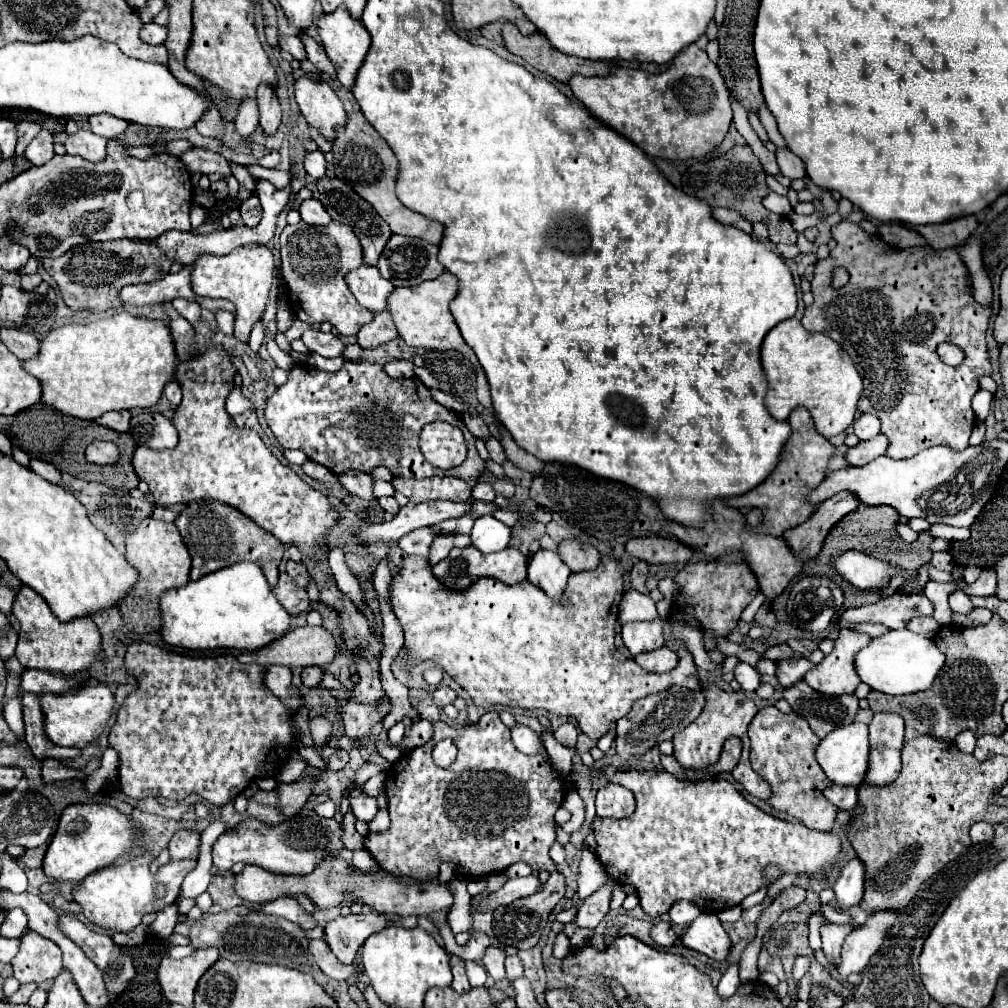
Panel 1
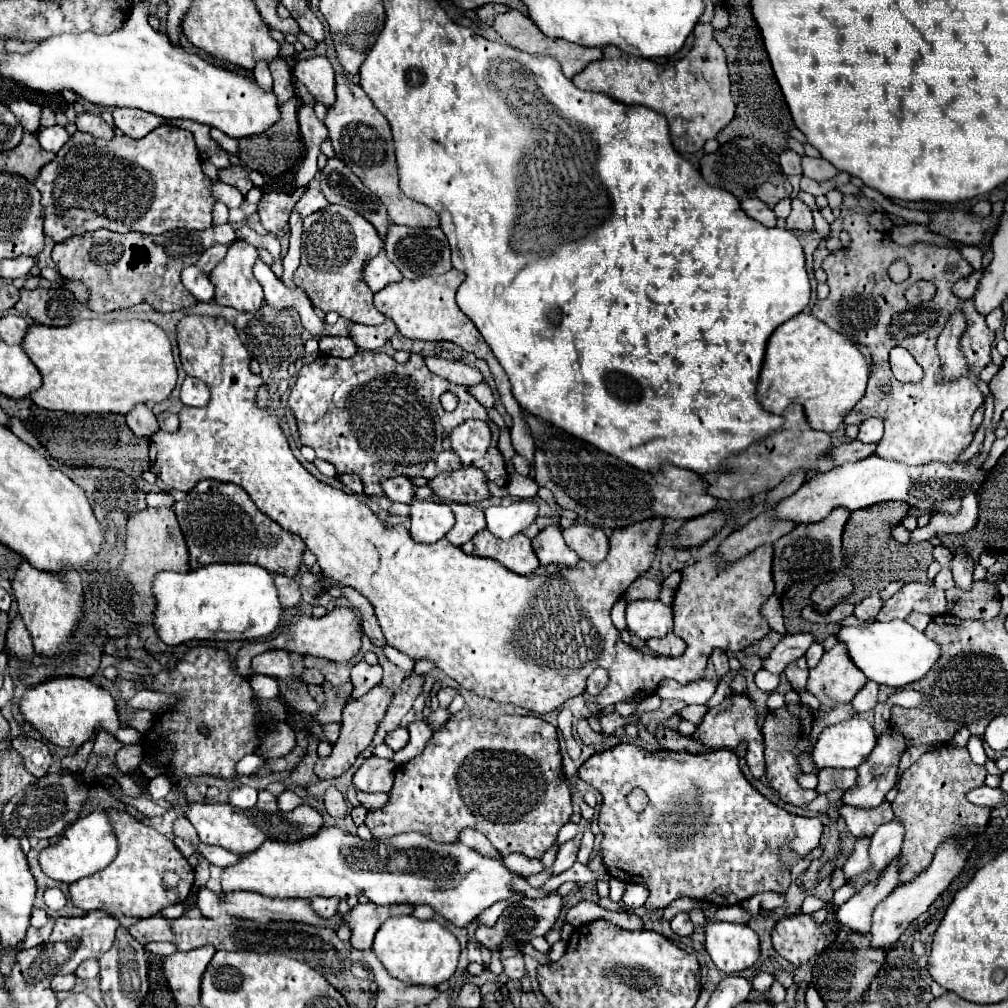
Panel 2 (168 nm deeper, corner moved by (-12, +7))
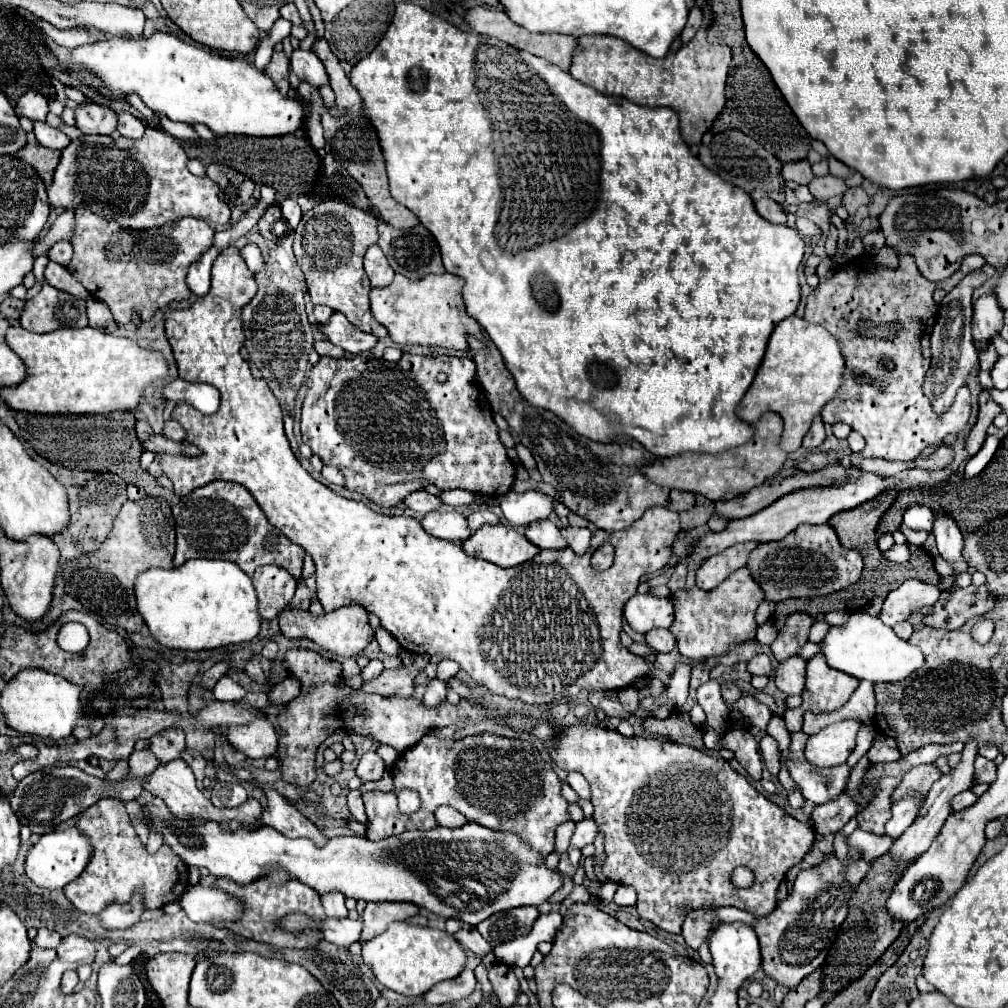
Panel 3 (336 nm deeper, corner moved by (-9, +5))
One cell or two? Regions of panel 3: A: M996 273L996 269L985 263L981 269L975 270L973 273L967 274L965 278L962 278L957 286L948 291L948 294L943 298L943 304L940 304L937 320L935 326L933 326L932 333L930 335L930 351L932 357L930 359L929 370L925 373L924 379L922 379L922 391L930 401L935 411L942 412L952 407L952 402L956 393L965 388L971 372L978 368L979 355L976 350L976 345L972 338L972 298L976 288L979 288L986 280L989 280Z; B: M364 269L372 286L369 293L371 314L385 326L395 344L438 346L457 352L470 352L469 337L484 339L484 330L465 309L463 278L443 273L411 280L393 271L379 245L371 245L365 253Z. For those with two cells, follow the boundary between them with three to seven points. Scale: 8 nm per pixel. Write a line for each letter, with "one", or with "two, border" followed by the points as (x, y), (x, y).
A: one
B: two, border (395, 273), (387, 285), (372, 288)

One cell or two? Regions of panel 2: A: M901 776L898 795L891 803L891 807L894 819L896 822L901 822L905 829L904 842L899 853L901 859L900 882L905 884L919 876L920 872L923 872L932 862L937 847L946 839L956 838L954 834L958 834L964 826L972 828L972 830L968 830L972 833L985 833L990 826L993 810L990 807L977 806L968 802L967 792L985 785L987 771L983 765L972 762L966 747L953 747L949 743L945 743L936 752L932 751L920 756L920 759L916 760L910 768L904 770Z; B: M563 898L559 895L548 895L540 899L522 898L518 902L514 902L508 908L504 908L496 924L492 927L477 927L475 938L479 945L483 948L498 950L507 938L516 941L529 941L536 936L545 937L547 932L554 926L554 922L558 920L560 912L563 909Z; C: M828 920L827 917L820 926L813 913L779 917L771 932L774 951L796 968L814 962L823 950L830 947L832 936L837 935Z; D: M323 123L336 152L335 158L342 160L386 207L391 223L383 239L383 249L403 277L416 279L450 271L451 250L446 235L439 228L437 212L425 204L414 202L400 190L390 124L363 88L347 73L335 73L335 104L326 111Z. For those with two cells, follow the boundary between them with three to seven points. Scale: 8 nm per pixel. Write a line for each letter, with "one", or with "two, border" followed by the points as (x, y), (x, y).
A: one
B: one
C: one
D: two, border (391, 223), (408, 225), (410, 227), (438, 227)

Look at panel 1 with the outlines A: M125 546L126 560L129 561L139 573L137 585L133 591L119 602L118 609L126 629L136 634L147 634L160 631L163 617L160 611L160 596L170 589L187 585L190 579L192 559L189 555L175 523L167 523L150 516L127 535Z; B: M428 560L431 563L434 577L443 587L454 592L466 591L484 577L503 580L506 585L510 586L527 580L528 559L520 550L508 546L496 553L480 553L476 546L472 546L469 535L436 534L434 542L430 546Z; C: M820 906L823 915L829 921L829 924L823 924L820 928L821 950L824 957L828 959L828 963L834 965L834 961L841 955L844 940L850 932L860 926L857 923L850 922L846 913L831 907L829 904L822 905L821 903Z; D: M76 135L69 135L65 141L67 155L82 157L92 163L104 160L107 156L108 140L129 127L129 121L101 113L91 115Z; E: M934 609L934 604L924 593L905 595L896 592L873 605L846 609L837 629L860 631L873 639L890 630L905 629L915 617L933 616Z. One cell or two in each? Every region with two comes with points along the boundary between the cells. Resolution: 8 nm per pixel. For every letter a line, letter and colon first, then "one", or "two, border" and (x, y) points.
A: one
B: two, border (470, 545), (452, 548), (447, 555), (431, 566)
C: two, border (829, 923), (847, 923), (853, 929)
D: two, border (87, 125), (92, 131), (107, 140)
E: two, border (848, 628), (852, 624), (860, 622), (876, 622), (885, 624), (891, 629)

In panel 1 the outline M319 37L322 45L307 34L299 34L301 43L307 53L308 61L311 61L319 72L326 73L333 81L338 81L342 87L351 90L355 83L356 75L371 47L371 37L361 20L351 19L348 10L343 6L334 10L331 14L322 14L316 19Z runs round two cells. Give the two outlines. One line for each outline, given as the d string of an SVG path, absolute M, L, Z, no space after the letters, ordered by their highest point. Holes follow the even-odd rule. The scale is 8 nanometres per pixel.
M343 6L334 10L331 14L322 14L316 19L319 37L321 37L322 48L328 59L336 68L337 81L342 87L351 90L355 83L356 75L371 47L371 37L361 20L351 19L348 10Z
M299 34L298 36L301 39L301 43L304 44L308 61L311 61L319 72L326 73L330 79L336 81L336 68L332 61L328 59L328 55L326 55L322 46L313 37L307 36L307 34Z

